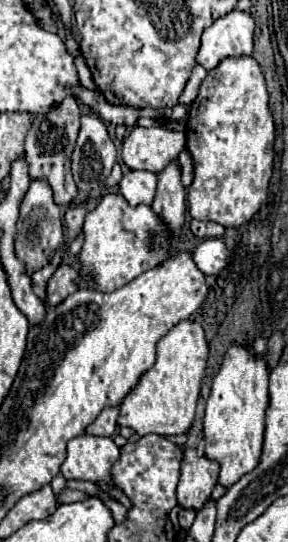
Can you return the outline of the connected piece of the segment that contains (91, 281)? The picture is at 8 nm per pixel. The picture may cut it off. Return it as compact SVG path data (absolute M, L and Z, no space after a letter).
M107 194L93 212L85 216L85 242L79 254L81 276L95 292L115 292L143 272L161 266L175 256L175 236L151 206L131 208L119 194Z

